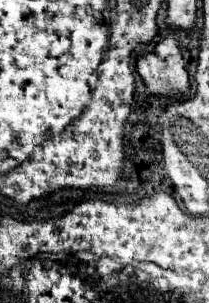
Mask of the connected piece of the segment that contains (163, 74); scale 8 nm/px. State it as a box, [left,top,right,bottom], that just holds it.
[137,25,189,95]

